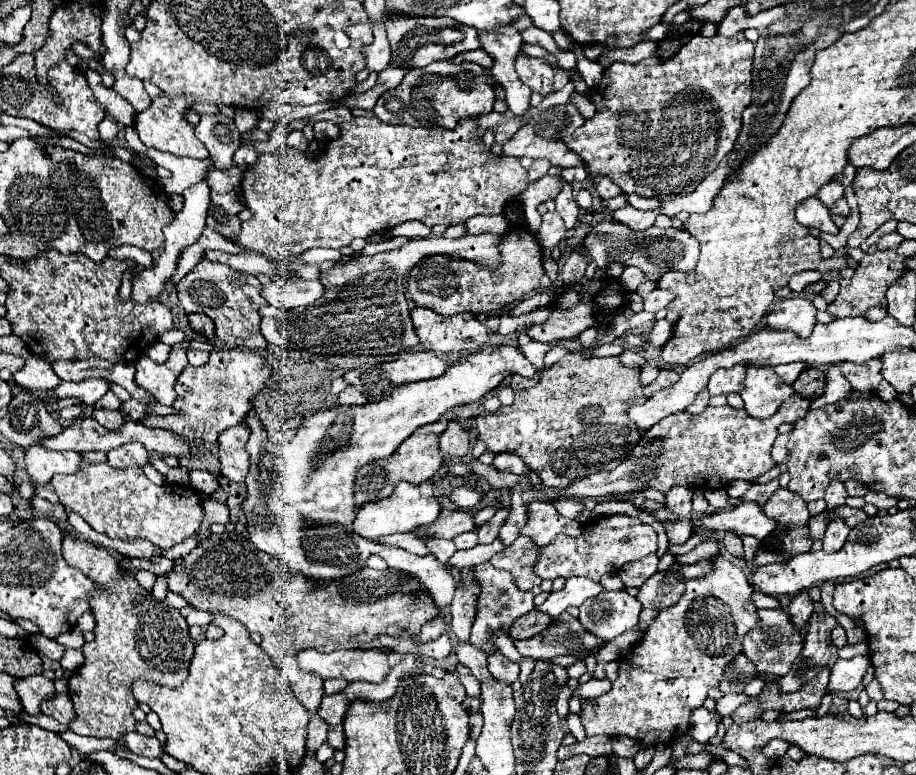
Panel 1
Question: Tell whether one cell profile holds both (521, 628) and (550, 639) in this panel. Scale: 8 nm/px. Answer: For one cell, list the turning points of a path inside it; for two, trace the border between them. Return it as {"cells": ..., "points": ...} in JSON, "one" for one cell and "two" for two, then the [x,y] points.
{"cells":"two","points":[[516,643],[525,641],[526,639],[534,638],[536,635],[541,634],[542,631],[545,631],[550,626],[550,623],[553,620]]}

